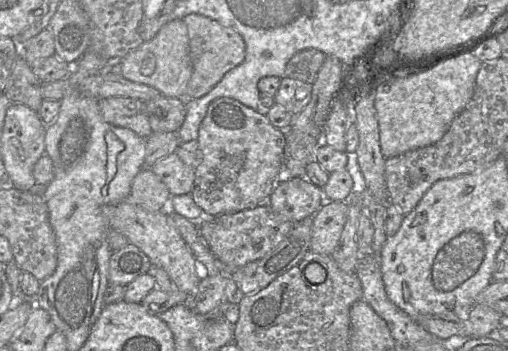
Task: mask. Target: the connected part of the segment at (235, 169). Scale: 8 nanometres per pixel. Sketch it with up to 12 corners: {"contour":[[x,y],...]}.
{"contour":[[239,101],[208,107],[191,196],[253,209],[283,178],[285,131]]}

